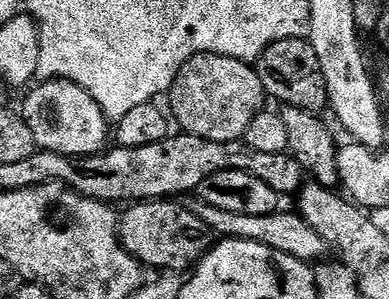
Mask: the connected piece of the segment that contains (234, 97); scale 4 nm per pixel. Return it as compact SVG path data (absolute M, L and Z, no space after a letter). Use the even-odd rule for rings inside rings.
M199 54L178 72L170 91L171 117L181 131L215 142L241 141L250 128L250 120L266 106L264 85L249 63L222 56Z

